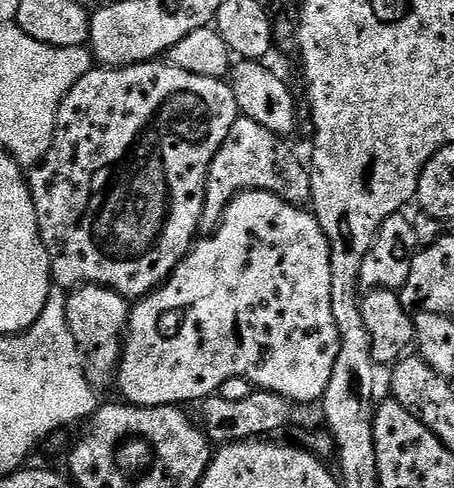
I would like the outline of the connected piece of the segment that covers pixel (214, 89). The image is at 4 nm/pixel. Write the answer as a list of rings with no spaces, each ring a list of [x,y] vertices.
[[[166,61],[134,63],[128,67],[99,65],[85,73],[85,77],[81,77],[81,81],[77,81],[77,85],[69,89],[69,93],[57,109],[57,121],[49,153],[45,153],[43,160],[29,171],[31,196],[37,209],[41,241],[49,253],[54,286],[59,289],[74,289],[83,286],[84,283],[96,283],[98,287],[113,289],[128,301],[138,301],[165,283],[200,234],[199,222],[205,201],[205,181],[209,165],[213,157],[217,157],[217,149],[221,149],[225,137],[229,137],[233,121],[239,118],[241,118],[239,106],[233,97],[230,82],[213,77],[197,77],[197,73],[185,73],[185,69],[177,69]]]

